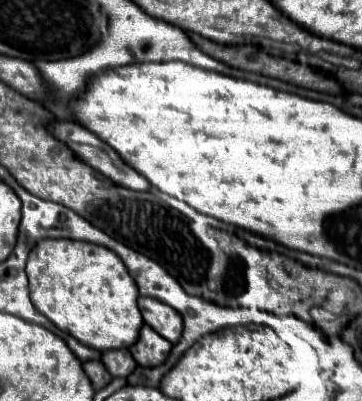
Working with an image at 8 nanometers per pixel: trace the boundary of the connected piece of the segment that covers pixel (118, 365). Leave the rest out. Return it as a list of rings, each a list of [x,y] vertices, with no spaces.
[[[124,348],[106,350],[106,352],[102,352],[100,360],[102,360],[102,364],[106,364],[106,370],[112,376],[128,376],[134,370],[134,366],[136,366],[132,354],[128,350],[124,350]]]

